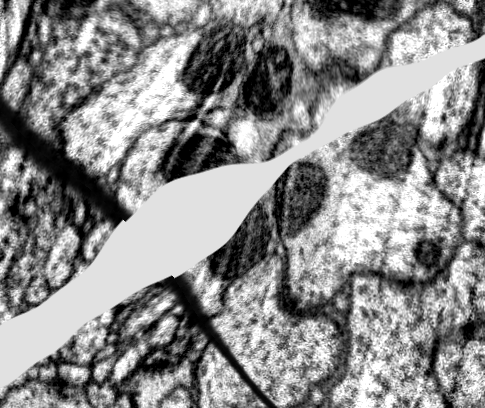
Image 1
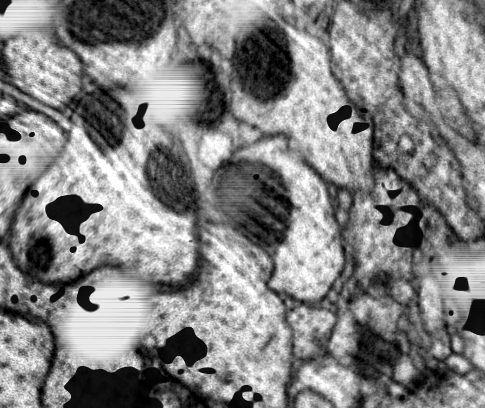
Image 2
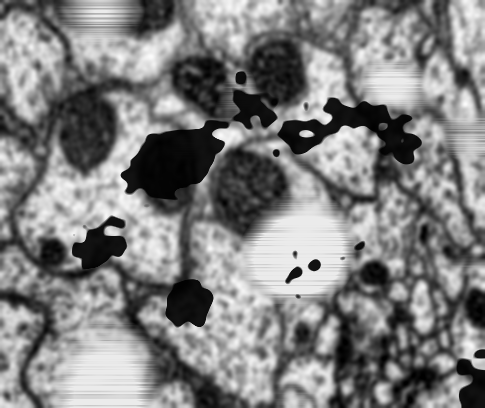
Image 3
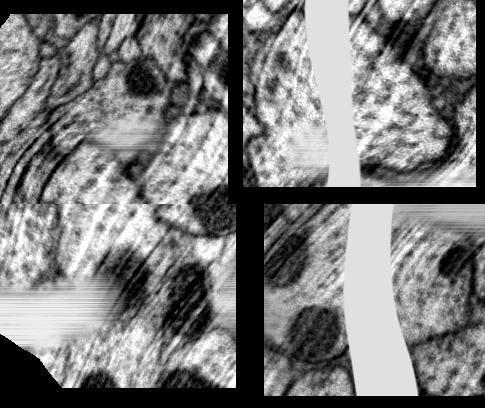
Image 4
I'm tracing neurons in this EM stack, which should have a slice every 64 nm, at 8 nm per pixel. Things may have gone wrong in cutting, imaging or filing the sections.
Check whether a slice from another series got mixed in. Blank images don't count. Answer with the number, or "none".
none

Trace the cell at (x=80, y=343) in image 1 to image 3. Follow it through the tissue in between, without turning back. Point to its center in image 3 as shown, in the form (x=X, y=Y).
(x=428, y=347)

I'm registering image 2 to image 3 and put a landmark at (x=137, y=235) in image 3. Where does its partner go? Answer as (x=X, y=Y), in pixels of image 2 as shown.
(x=142, y=230)

